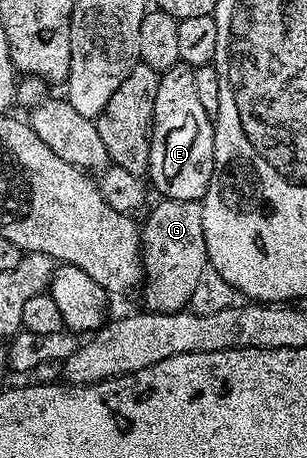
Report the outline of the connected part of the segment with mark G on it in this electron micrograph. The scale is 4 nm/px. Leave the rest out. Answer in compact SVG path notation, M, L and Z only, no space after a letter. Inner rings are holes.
M164 198L142 222L142 291L149 311L170 314L183 311L196 294L204 269L209 269L206 236L202 228L203 205L190 200Z

